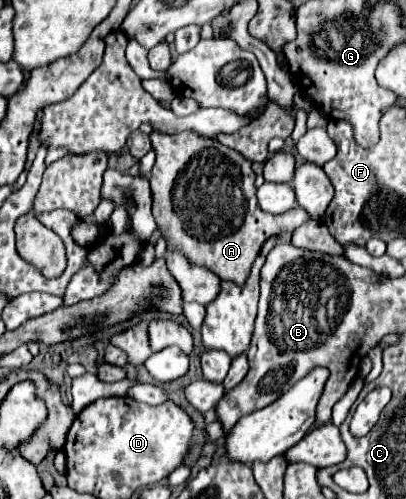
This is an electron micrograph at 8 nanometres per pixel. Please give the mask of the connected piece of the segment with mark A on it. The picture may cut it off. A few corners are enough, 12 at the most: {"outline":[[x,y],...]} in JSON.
{"outline":[[153,131],[169,251],[243,285],[271,235],[309,221],[257,203],[235,149]]}

